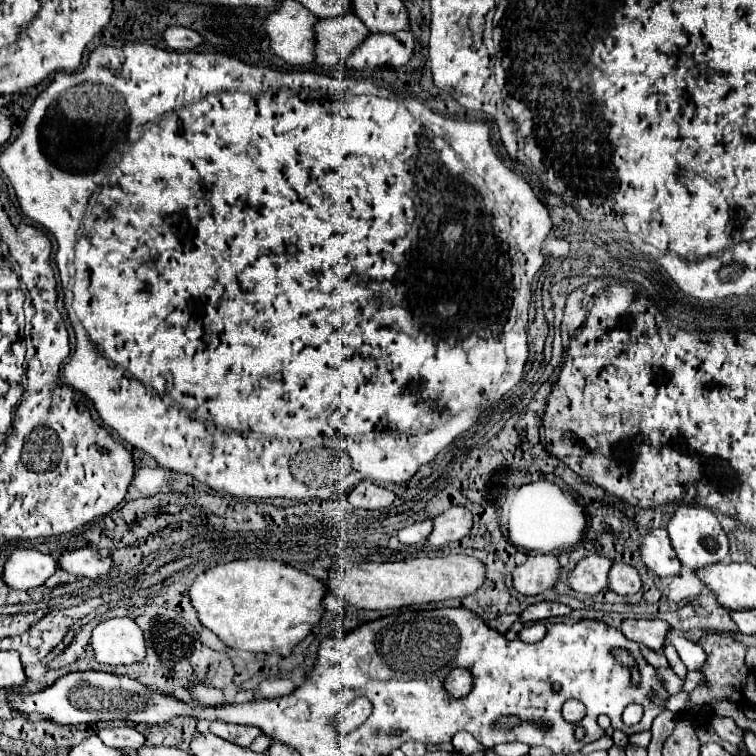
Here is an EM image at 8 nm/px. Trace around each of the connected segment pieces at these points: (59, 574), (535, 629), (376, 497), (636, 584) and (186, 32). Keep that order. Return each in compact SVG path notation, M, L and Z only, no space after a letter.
M57 570L57 572L45 582L45 586L55 588L55 586L61 586L61 584L71 584L71 582L75 582L75 580L77 580L77 578L71 576L69 572L65 572L65 570Z
M533 624L533 626L527 626L527 628L523 628L521 632L519 632L519 638L523 640L523 642L537 642L537 640L541 640L543 636L545 636L545 626L543 624Z
M361 482L351 494L349 502L355 508L365 508L365 510L375 510L375 508L385 508L395 500L395 494L387 488L375 486L373 482Z
M615 562L615 566L611 568L611 586L609 586L609 590L625 596L625 594L639 592L641 586L643 586L643 582L641 582L641 576L639 576L635 566L625 564L625 562Z
M171 26L171 28L167 28L163 32L163 40L165 40L167 48L181 50L181 52L189 50L189 48L195 48L197 44L203 42L203 38L197 32L189 30L189 28L183 28L183 26Z

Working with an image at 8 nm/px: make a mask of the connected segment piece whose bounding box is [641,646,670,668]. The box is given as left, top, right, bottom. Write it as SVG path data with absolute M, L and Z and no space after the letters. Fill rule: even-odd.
M641 646L641 652L643 652L643 656L645 656L645 660L651 664L651 666L655 666L655 668L666 667L670 668L668 661L663 653L655 652L655 650L651 650L651 648L647 648L647 646Z

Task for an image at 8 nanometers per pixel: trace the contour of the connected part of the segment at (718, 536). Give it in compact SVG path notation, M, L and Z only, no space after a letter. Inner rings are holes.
M681 506L673 514L673 518L669 520L667 532L669 532L671 544L677 550L677 558L681 560L683 566L687 566L691 570L701 570L705 566L719 564L729 554L729 538L723 532L719 520L715 518L715 514L709 508L701 508L701 506Z

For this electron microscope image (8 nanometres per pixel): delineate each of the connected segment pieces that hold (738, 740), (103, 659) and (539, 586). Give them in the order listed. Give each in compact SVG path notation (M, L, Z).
M717 716L713 722L713 728L717 732L717 736L725 742L731 742L735 746L743 746L743 730L731 720L731 718L723 718L723 716Z
M111 618L95 626L91 636L95 660L107 666L139 664L147 656L143 630L131 618Z
M531 554L525 564L513 572L513 586L523 596L537 596L557 584L561 576L561 564L553 554Z

